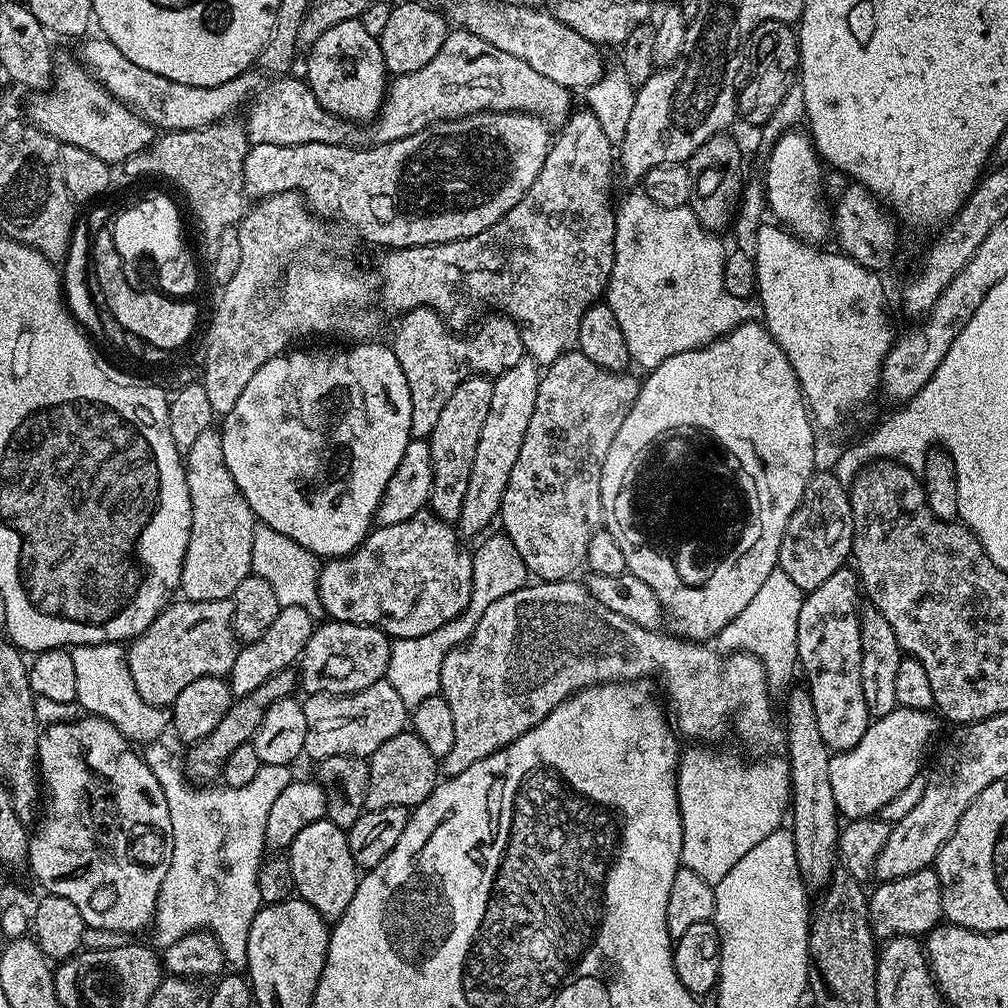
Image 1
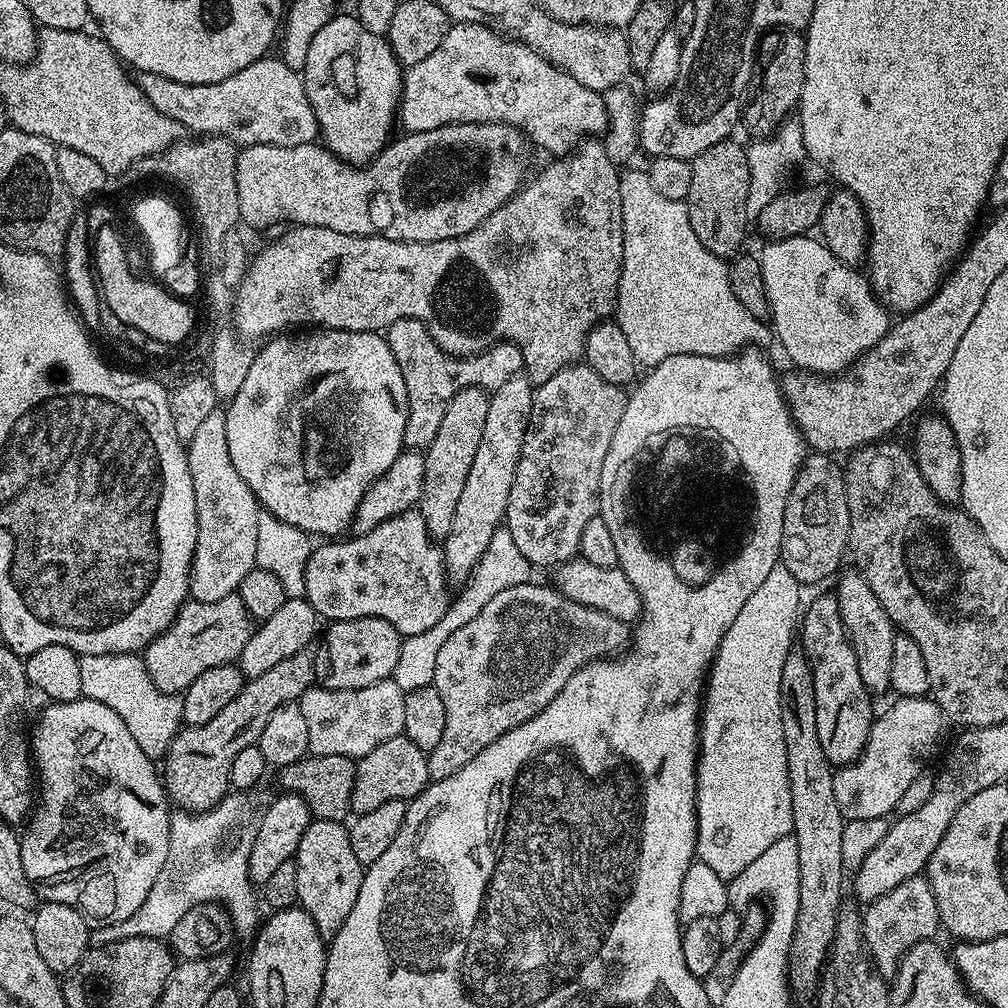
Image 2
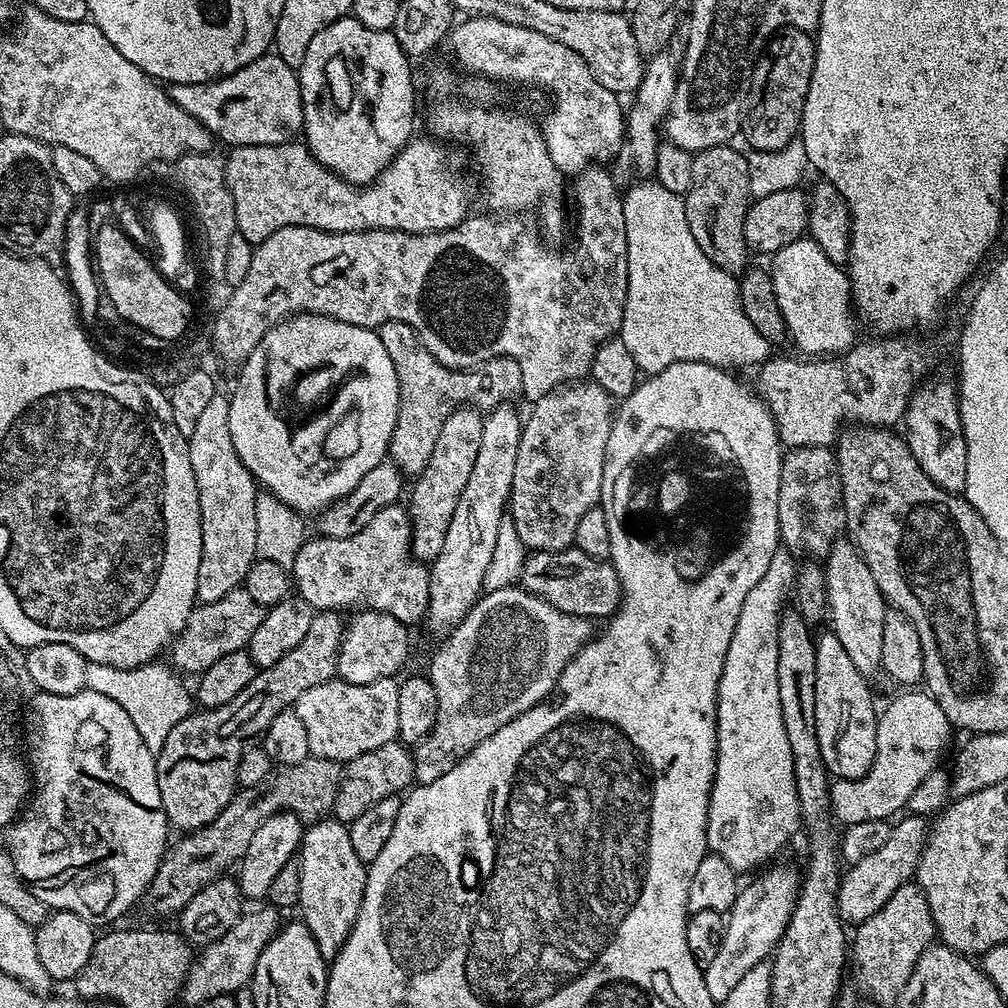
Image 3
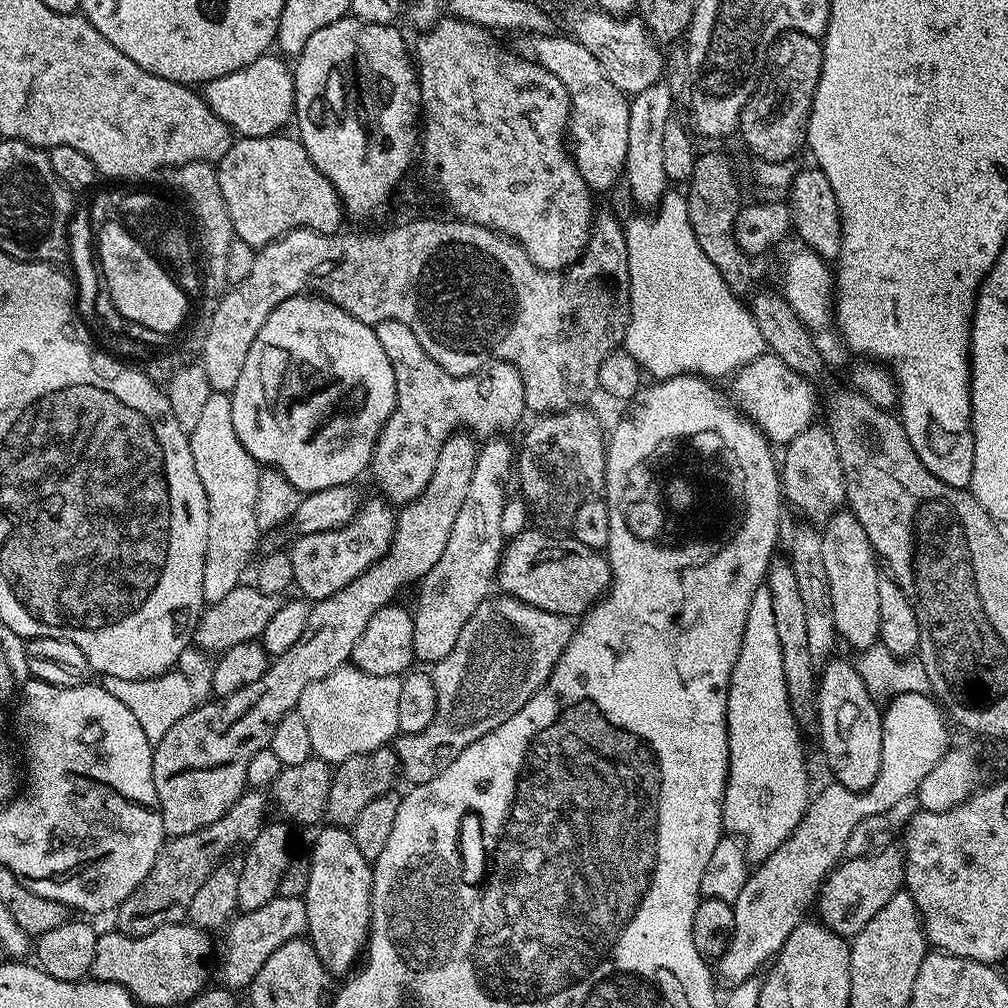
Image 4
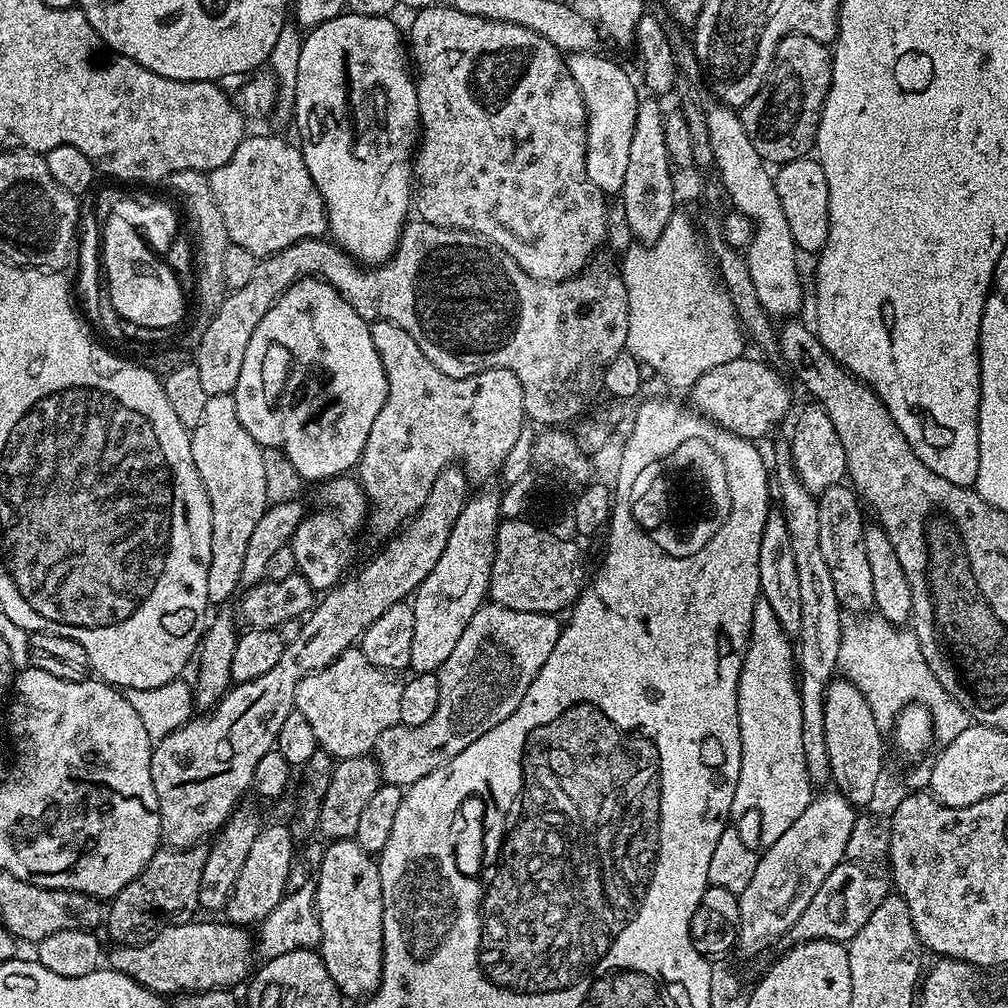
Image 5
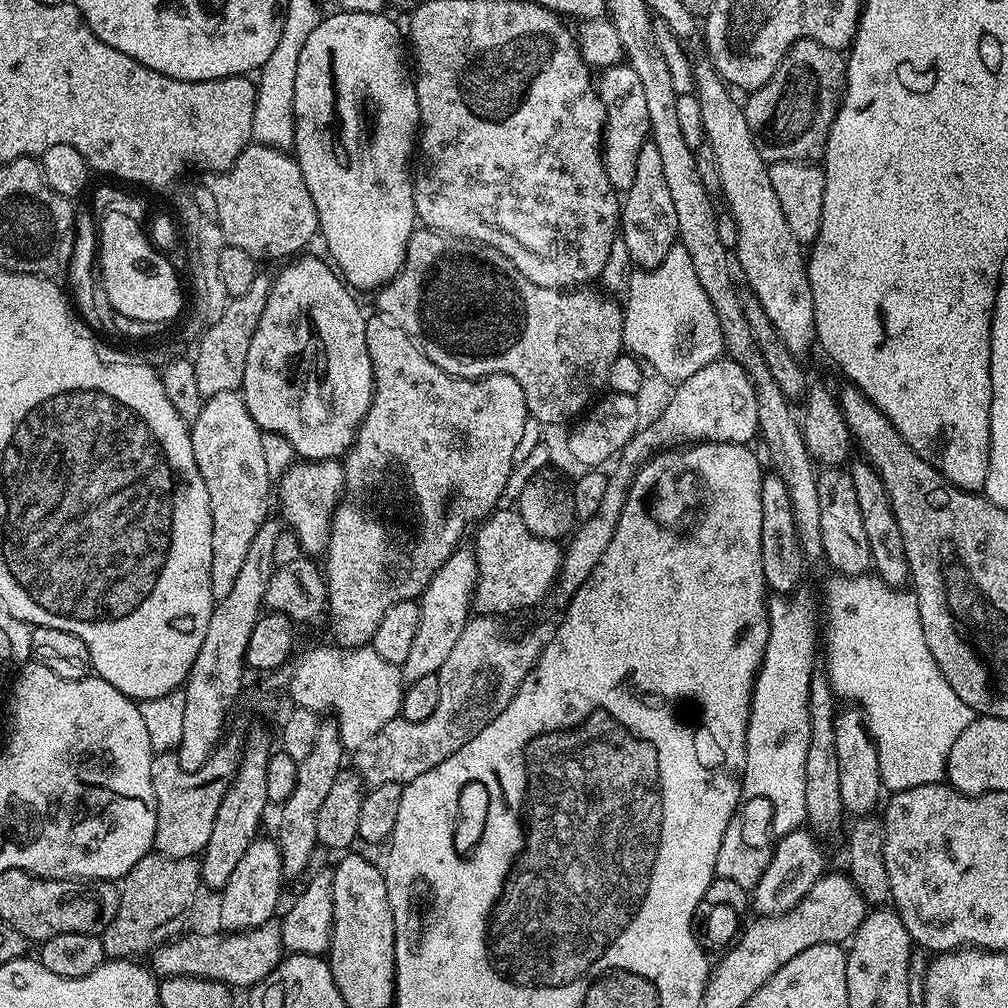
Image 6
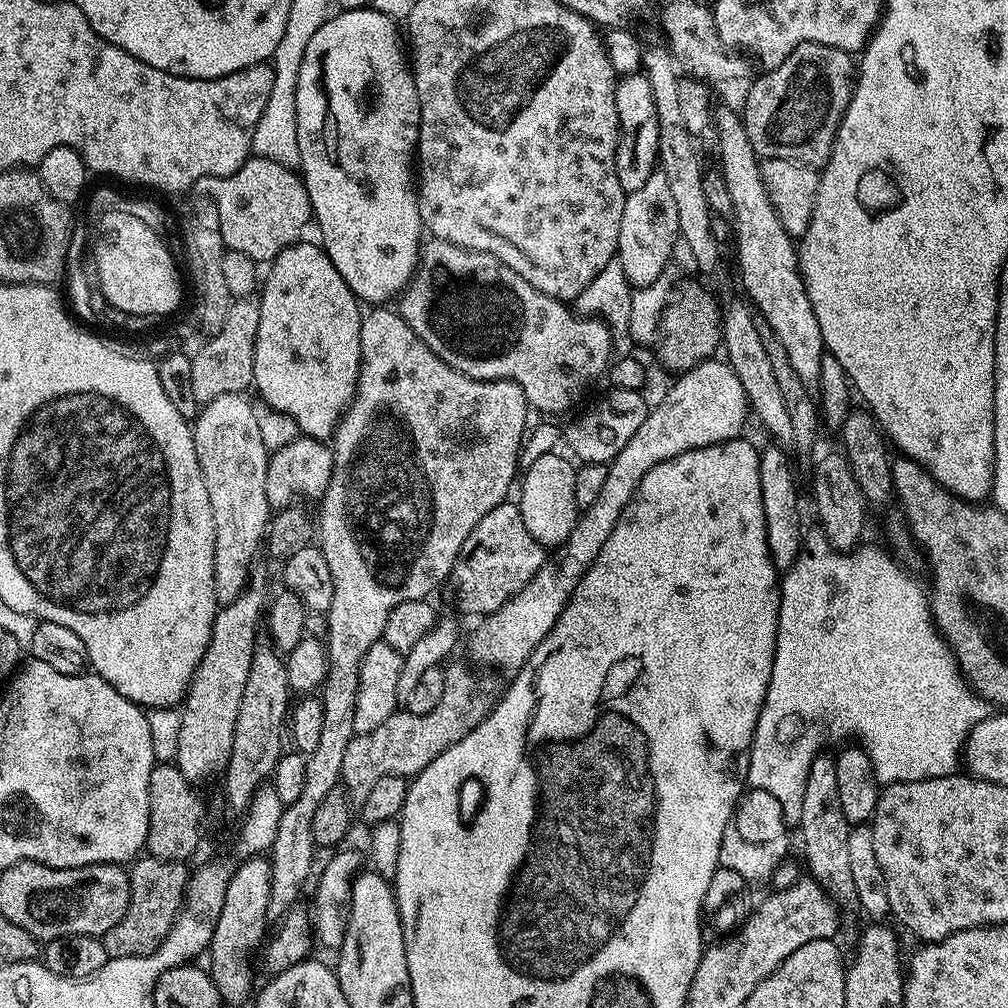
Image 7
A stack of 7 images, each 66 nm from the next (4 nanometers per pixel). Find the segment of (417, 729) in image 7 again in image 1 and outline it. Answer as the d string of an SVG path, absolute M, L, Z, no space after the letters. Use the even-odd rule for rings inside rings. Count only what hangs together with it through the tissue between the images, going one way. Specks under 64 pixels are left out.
M572 578L532 582L498 598L498 602L490 602L472 637L446 654L442 662L440 692L446 702L450 702L454 717L454 746L450 746L450 754L442 758L445 777L470 770L474 762L482 762L482 758L522 738L522 734L538 726L550 710L581 688L613 682L640 682L648 678L644 676L652 675L664 683L664 692L668 695L667 707L675 731L681 737L689 736L692 742L714 740L727 728L732 715L740 708L740 738L748 743L750 749L762 749L768 754L779 740L781 743L782 728L776 725L776 716L772 713L773 693L758 657L751 656L749 652L723 656L707 643L663 636L663 631L638 626L630 622L630 618L622 618L622 614L614 614L614 610L602 606L602 602L591 596L583 583L576 582Z

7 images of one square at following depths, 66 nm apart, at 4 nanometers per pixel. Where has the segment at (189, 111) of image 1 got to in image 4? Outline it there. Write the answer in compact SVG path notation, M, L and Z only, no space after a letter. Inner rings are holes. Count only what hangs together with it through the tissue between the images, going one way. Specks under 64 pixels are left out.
M272 55L259 56L250 66L242 66L242 70L234 70L234 74L214 78L203 85L202 95L210 110L214 110L237 137L275 136L293 123L296 111L294 72L287 59Z

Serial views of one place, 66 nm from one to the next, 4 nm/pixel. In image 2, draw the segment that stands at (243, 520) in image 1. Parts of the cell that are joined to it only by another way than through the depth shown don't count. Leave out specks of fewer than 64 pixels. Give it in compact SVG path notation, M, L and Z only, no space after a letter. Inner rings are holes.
M217 406L201 422L194 438L186 442L198 526L192 572L188 576L188 595L198 602L218 602L218 598L233 595L242 578L256 567L258 554L258 514L262 509L250 486L242 482L242 474L234 470L234 462L230 462L224 414L225 409Z

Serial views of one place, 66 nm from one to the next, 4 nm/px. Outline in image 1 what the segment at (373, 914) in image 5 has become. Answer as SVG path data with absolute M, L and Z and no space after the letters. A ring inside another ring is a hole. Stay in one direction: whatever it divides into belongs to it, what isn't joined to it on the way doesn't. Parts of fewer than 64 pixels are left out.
M327 818L310 822L310 826L302 826L302 830L298 830L298 838L294 838L294 842L286 850L286 859L290 862L290 870L294 874L295 895L299 899L314 906L314 910L318 910L318 914L322 914L329 922L335 922L342 914L346 914L346 906L350 906L350 898L354 898L354 890L360 884L361 873L350 854L350 842L345 829Z

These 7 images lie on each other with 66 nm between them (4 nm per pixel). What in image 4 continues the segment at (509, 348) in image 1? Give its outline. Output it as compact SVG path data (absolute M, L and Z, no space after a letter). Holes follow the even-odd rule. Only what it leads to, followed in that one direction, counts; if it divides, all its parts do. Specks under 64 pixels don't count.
M387 320L374 327L382 350L386 350L386 358L390 358L390 366L394 366L396 405L376 439L370 476L384 491L382 496L387 503L403 506L426 490L442 444L453 432L463 430L476 438L496 438L508 434L504 432L526 416L524 383L513 364L499 362L471 376L455 376L442 370L442 366L422 350L422 342L418 342L410 326Z

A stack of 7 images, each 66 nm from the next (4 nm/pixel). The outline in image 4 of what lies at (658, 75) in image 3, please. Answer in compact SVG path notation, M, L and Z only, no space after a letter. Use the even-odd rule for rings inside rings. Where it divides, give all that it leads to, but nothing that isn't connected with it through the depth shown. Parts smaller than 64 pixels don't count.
M661 82L646 86L646 90L631 97L630 135L626 141L626 162L624 163L623 179L630 182L630 194L633 205L644 210L652 210L664 199L664 193L669 191L670 181L664 168L662 151L662 130L666 130L666 122L673 119L674 101L667 83Z

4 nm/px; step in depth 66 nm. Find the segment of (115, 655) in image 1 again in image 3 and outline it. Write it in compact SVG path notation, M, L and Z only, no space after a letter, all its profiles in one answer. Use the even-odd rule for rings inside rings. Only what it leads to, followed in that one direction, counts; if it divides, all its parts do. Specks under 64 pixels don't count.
M153 662L137 668L119 668L105 664L89 664L86 666L86 689L90 692L101 692L106 698L114 698L122 710L126 710L130 722L138 730L142 742L146 742L146 750L157 753L169 736L170 730L182 722L194 710L194 696L188 688L175 676L175 671L168 670L167 663Z

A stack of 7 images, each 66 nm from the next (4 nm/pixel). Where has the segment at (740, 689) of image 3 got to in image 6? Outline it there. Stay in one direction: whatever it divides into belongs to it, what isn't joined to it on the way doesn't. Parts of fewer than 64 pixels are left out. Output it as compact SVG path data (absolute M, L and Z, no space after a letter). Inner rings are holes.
M797 595L795 598L776 598L768 606L768 641L764 651L764 660L760 663L760 671L752 683L752 709L746 730L746 766L742 792L745 797L757 796L766 798L772 807L772 831L777 837L784 837L791 829L799 829L805 823L806 810L806 746L810 746L810 710L808 709L808 687L814 671L812 659L816 656L816 612L812 609L812 600L808 596Z

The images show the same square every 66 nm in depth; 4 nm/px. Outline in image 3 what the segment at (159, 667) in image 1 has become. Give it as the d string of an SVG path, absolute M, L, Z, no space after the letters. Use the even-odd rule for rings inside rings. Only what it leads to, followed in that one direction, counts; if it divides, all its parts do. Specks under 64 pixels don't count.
M242 586L230 590L226 598L218 598L218 602L200 604L193 608L186 626L170 645L171 663L176 663L177 669L185 668L188 672L199 674L214 666L218 658L247 649L254 630L258 630L258 625L262 623L265 611L261 604L250 598L250 594Z

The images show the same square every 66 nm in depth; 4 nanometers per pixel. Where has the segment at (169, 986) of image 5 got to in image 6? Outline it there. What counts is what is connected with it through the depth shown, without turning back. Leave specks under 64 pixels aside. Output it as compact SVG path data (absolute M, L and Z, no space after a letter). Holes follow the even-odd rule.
M276 918L247 932L230 932L220 936L212 932L190 932L169 940L151 953L150 967L157 977L201 976L222 982L233 990L251 990L270 976L286 955L280 920Z

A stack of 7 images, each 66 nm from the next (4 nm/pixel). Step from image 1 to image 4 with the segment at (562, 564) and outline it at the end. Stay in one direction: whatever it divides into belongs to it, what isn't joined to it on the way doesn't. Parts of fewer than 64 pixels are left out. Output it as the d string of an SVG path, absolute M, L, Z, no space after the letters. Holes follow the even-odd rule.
M584 406L564 412L540 414L528 428L520 448L518 444L518 480L528 511L548 530L567 529L578 506L593 499L603 489L606 470L606 435L596 416Z

